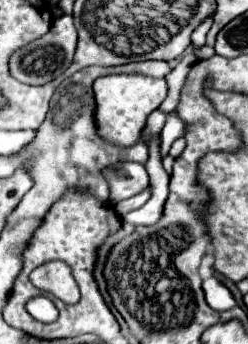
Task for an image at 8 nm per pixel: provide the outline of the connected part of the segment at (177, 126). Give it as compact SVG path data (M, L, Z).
M171 112L169 118L167 118L167 122L165 122L165 126L163 126L163 132L161 132L161 140L163 140L163 144L161 144L161 156L168 155L173 140L177 140L179 136L183 136L185 130L187 130L185 120L181 120L177 116L177 112Z

